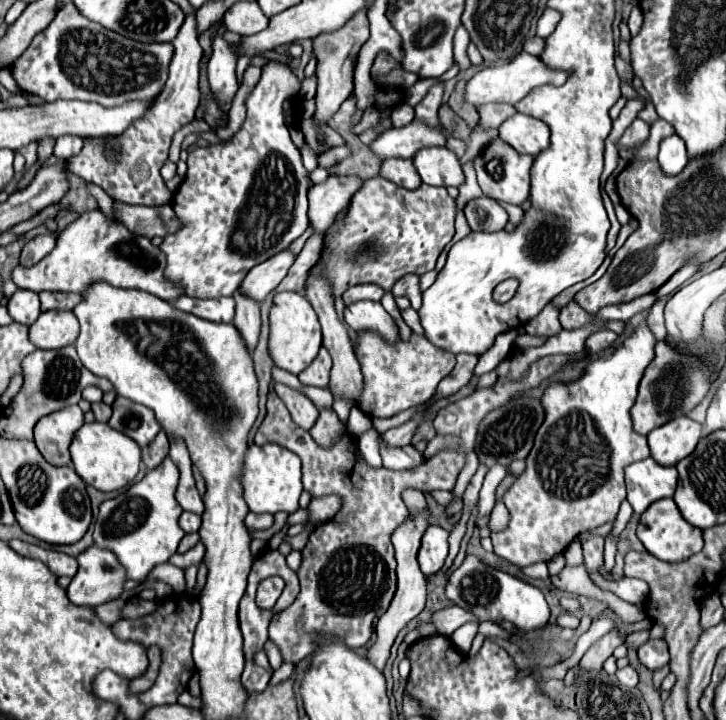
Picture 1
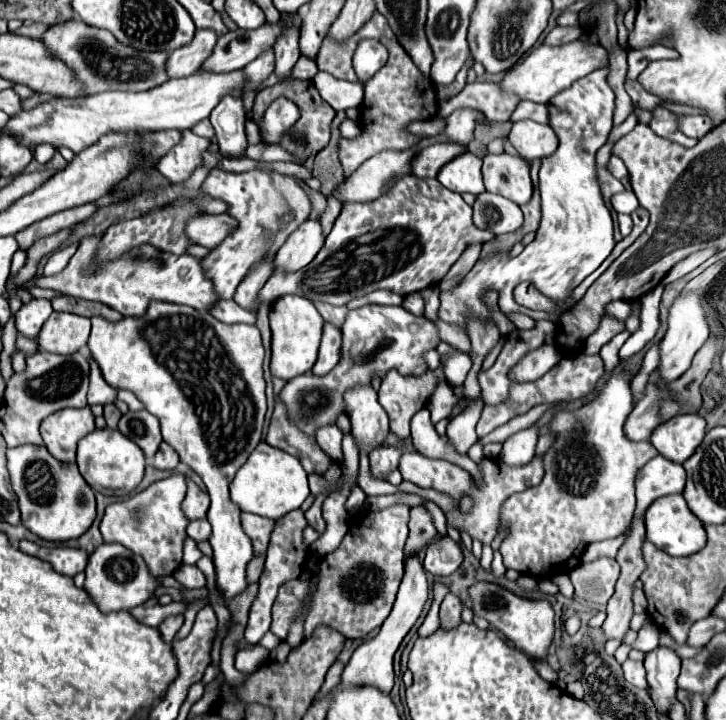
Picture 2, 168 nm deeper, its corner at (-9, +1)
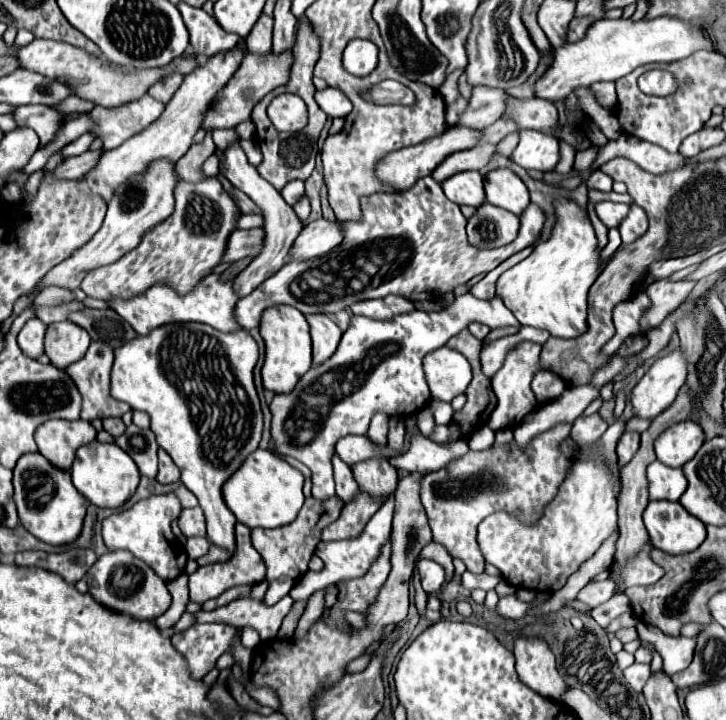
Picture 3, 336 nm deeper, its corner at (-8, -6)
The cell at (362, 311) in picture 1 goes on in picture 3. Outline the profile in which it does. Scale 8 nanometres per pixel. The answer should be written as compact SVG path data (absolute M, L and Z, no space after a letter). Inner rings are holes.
M472 293L456 297L456 301L442 311L414 309L390 321L352 317L334 357L312 367L292 393L274 395L270 403L272 449L302 461L312 471L312 495L316 499L324 501L332 497L332 455L336 441L346 435L366 435L370 419L378 411L388 417L398 415L404 419L426 407L432 395L424 379L422 357L446 345L452 335L474 321L492 329L520 325L498 295L490 301L482 301Z

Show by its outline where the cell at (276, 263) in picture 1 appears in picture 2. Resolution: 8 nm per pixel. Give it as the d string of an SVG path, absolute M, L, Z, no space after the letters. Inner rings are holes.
M307 220L303 226L299 226L291 238L281 246L281 250L275 256L275 272L297 272L305 268L315 254L323 246L323 234L319 220Z

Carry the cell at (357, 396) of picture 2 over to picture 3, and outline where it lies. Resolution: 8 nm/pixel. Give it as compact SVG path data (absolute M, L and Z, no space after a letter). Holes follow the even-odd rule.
M386 457L362 461L352 467L352 473L358 487L366 489L366 493L376 493L374 497L382 497L382 503L386 503L386 497L396 491L398 473L388 465Z

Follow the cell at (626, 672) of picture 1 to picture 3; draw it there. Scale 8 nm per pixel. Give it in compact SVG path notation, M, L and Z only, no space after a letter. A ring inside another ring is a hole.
M634 663L634 665L630 665L630 667L624 669L624 677L626 677L628 685L630 685L634 691L642 691L644 683L646 683L648 677L650 677L650 665Z

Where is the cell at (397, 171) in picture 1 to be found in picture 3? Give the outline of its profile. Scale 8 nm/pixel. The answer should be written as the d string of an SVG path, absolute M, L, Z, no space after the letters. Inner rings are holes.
M484 143L478 145L470 151L460 151L460 153L452 153L450 157L444 159L444 163L440 163L436 167L436 171L432 173L432 177L436 181L446 181L448 177L452 177L454 173L462 173L462 171L480 171L482 167L486 167L490 163L490 159L496 155L496 145Z

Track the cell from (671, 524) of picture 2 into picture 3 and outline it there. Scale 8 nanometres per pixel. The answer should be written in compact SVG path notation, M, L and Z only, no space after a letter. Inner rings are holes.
M650 501L644 525L652 545L672 555L694 551L706 539L706 525L672 501Z

